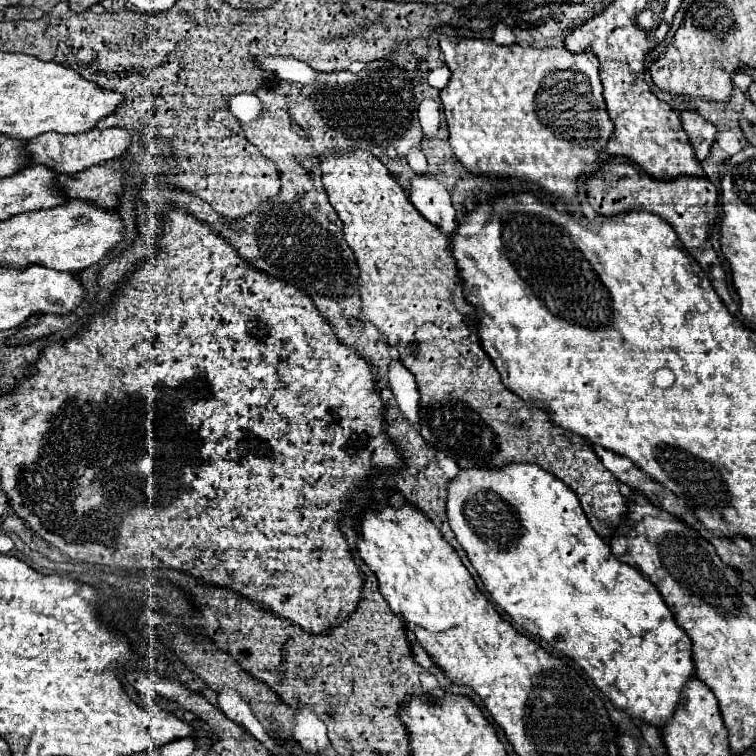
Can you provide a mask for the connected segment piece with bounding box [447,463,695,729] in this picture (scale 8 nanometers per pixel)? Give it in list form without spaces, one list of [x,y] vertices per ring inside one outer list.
[[[513,463],[513,465],[501,467],[501,469],[467,469],[467,471],[463,469],[449,483],[447,517],[449,517],[449,525],[451,525],[457,541],[465,549],[465,553],[467,553],[471,565],[475,567],[475,571],[479,573],[483,585],[487,587],[487,591],[491,593],[495,603],[499,607],[503,607],[519,627],[523,627],[529,635],[547,641],[553,649],[557,649],[557,651],[565,653],[567,657],[571,657],[591,677],[591,681],[599,687],[599,691],[603,691],[603,695],[611,699],[611,703],[619,711],[627,713],[629,717],[641,719],[641,721],[645,721],[645,723],[649,723],[657,729],[665,727],[671,721],[671,717],[675,715],[675,709],[679,707],[679,701],[681,701],[681,695],[683,695],[683,689],[685,689],[687,681],[695,675],[691,639],[685,633],[685,629],[681,629],[677,625],[677,621],[673,619],[673,613],[667,609],[667,605],[661,599],[655,585],[651,581],[647,581],[631,565],[621,563],[621,561],[615,559],[615,555],[609,549],[609,543],[593,531],[593,527],[589,525],[589,521],[587,521],[587,517],[581,509],[581,503],[579,503],[577,495],[563,481],[559,481],[555,475],[547,473],[539,465],[529,465],[529,463]]]

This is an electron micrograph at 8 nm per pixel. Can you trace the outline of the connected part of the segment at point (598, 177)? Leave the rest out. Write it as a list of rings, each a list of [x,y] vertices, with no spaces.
[[[627,161],[621,163],[607,163],[601,171],[589,177],[587,181],[587,199],[591,207],[601,213],[603,217],[617,217],[627,211],[649,211],[657,213],[661,219],[665,219],[685,245],[685,249],[695,257],[695,261],[701,265],[701,269],[707,273],[709,281],[713,283],[717,295],[723,299],[727,307],[733,305],[731,293],[727,289],[727,275],[725,269],[709,245],[709,231],[711,223],[717,221],[717,189],[707,177],[677,177],[675,181],[657,181],[645,175],[641,169],[629,165]]]

